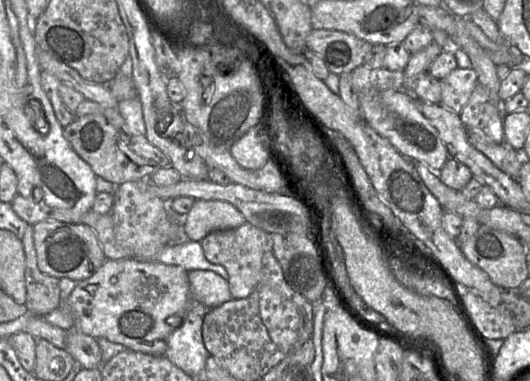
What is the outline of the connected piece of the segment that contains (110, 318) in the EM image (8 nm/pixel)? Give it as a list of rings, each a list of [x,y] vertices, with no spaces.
[[[133,258],[111,259],[105,263],[89,278],[76,283],[72,293],[65,303],[74,319],[74,327],[82,333],[94,338],[103,337],[107,340],[124,345],[126,348],[151,355],[164,355],[167,348],[168,337],[184,320],[187,311],[187,302],[192,296],[188,280],[188,271],[176,265],[167,265],[157,261],[137,260]]]

